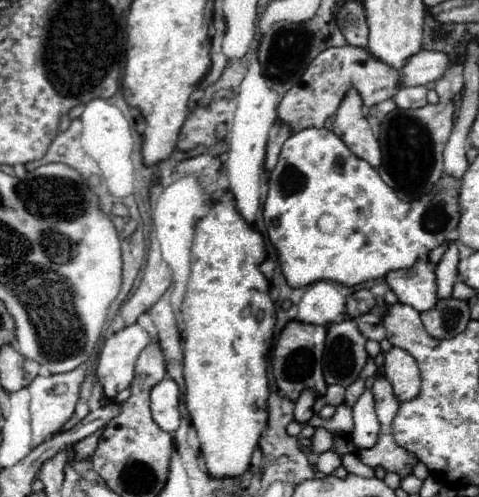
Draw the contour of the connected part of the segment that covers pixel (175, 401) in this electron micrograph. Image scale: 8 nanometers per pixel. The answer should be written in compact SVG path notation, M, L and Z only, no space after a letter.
M166 377L160 383L156 383L150 391L150 409L154 421L168 433L176 431L180 425L180 393L174 379Z

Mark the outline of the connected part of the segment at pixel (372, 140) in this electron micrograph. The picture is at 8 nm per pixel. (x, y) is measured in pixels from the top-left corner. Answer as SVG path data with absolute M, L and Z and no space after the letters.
M348 91L334 117L334 133L350 147L354 155L368 161L374 169L382 163L378 139L374 137L368 119L362 115L362 99L356 91Z

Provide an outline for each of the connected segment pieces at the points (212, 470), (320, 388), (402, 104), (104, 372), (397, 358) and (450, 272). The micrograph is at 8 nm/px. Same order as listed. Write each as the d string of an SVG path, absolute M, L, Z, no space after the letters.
M228 193L222 195L220 201L216 201L208 215L202 217L196 225L196 235L194 235L194 243L192 243L192 271L190 271L190 277L188 277L188 287L186 287L186 297L184 297L184 303L182 303L182 321L184 321L184 327L182 327L182 345L184 345L184 379L186 379L186 409L190 413L190 419L192 419L192 425L196 427L196 433L198 433L198 441L200 441L200 455L204 459L204 465L208 469L208 473L214 477L214 479L228 479L228 477L240 477L244 475L248 469L250 469L250 461L252 461L252 455L258 447L258 441L262 437L262 433L268 429L268 377L266 377L266 353L270 351L272 347L272 329L274 329L274 323L276 323L276 309L274 309L274 303L266 291L268 285L268 279L260 273L258 265L264 261L266 257L266 249L264 249L264 239L262 235L252 227L248 225L240 215L238 211L234 211L234 197Z
M290 321L282 329L276 347L272 351L272 373L276 379L278 389L290 399L296 401L302 391L310 389L316 393L316 397L322 397L326 393L326 381L322 373L322 353L324 353L324 341L326 341L326 327L324 325L310 325L302 321Z
M404 87L402 91L398 91L398 95L392 97L392 101L400 109L418 109L428 103L426 93L428 93L428 87Z
M138 325L124 327L116 335L108 337L98 359L96 379L102 383L104 395L114 399L118 391L126 389L134 381L134 363L140 351L150 343L150 335Z
M392 347L386 353L384 377L394 387L394 395L398 397L398 401L410 401L420 391L420 371L416 359L400 347Z
M450 243L446 253L442 255L440 263L436 265L436 285L438 285L438 299L452 297L452 287L458 279L458 247L456 243Z

